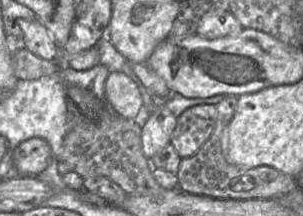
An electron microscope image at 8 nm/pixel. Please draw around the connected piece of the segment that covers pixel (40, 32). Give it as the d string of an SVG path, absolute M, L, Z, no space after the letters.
M19 19L18 24L23 32L22 46L42 59L53 61L58 47L44 24L38 19Z

